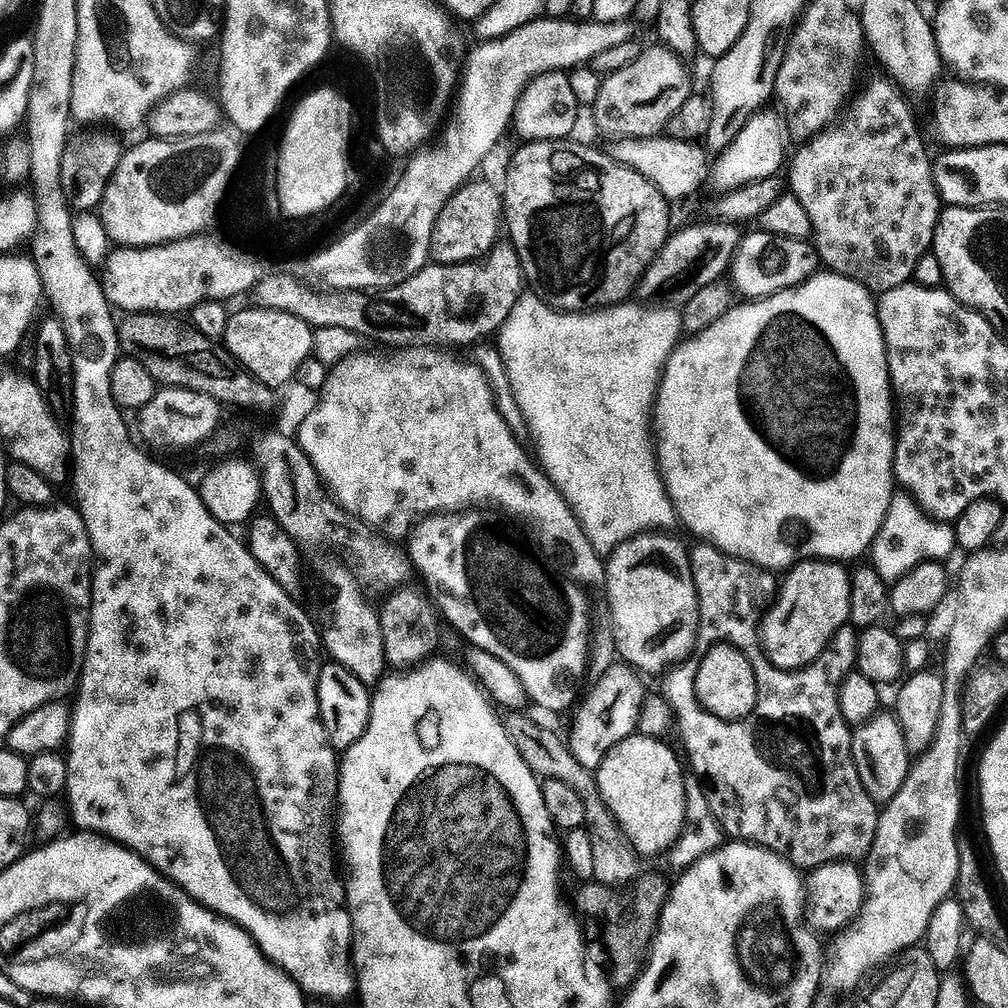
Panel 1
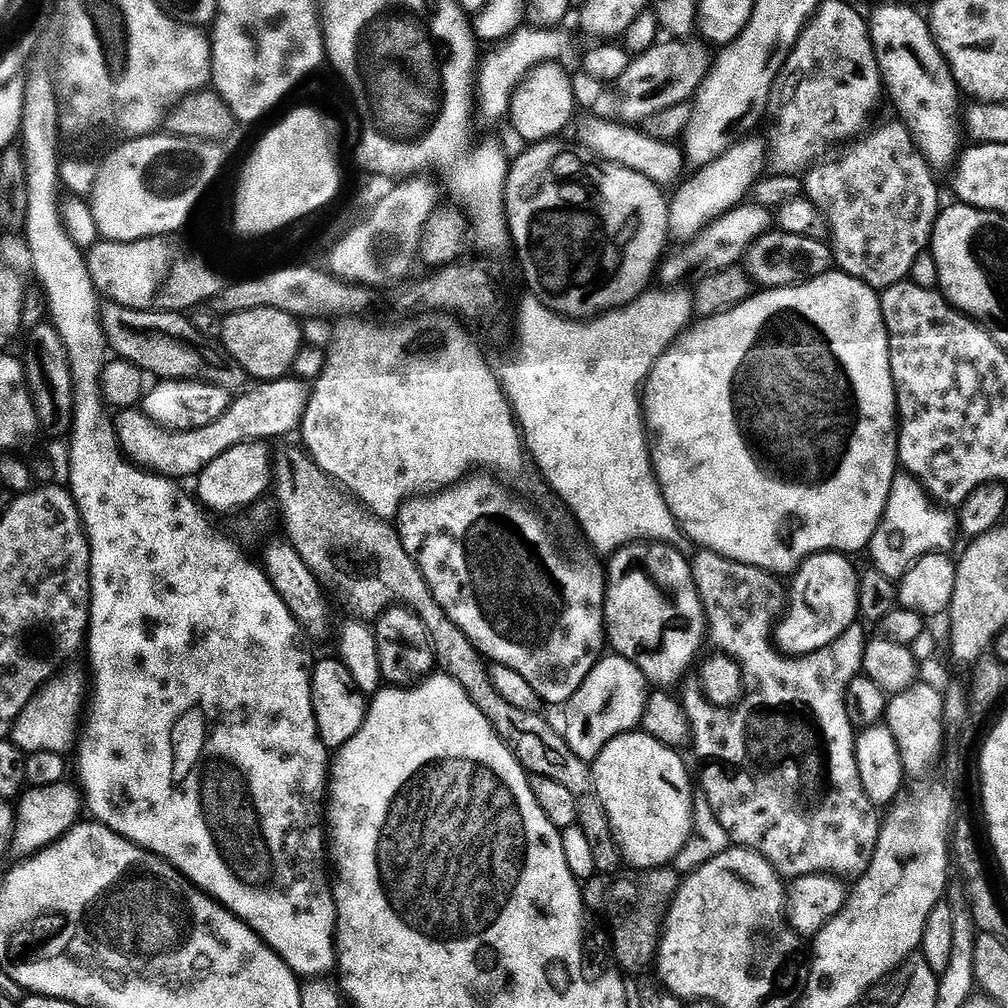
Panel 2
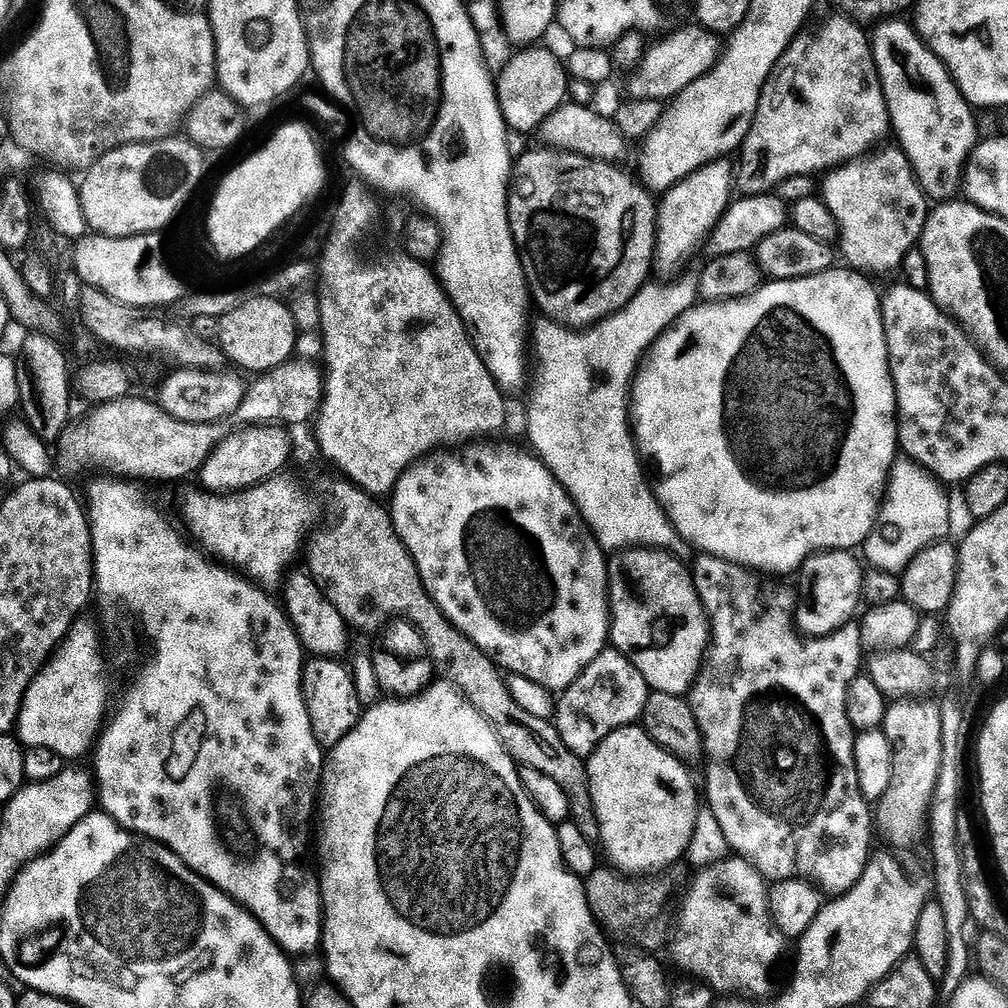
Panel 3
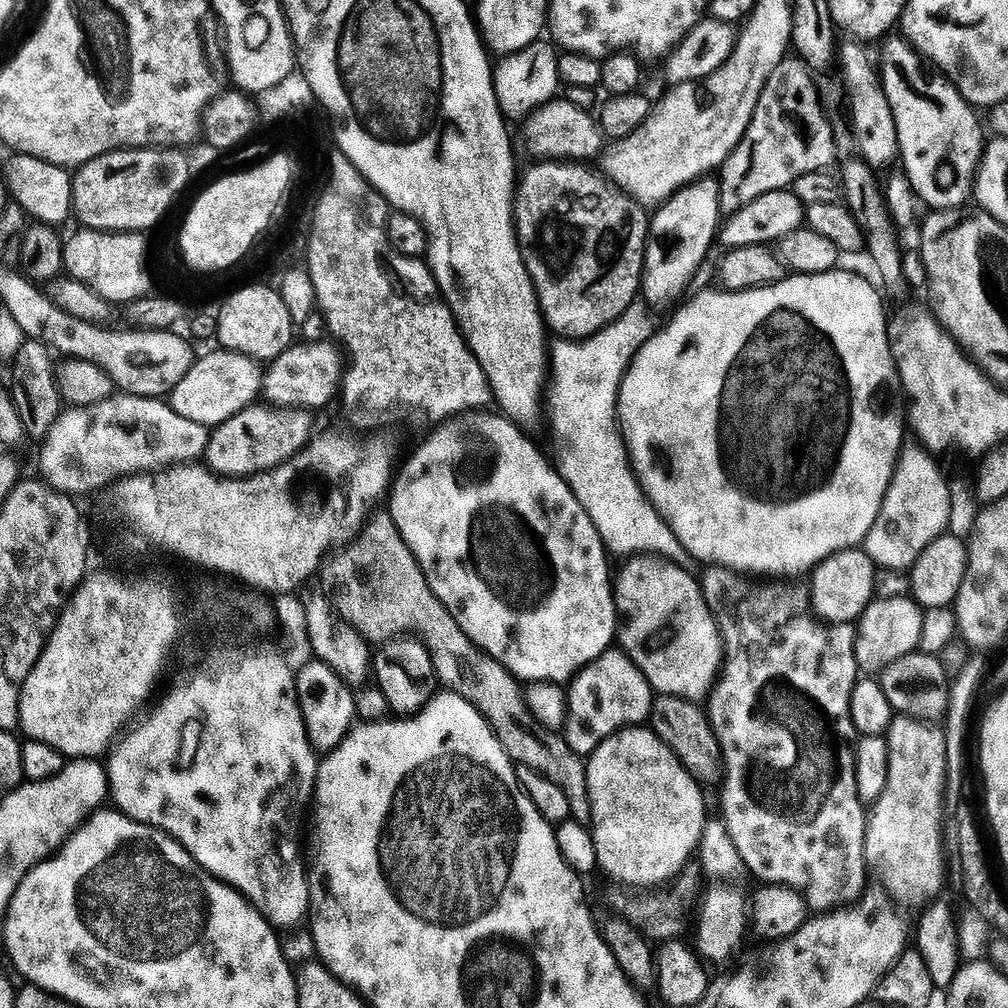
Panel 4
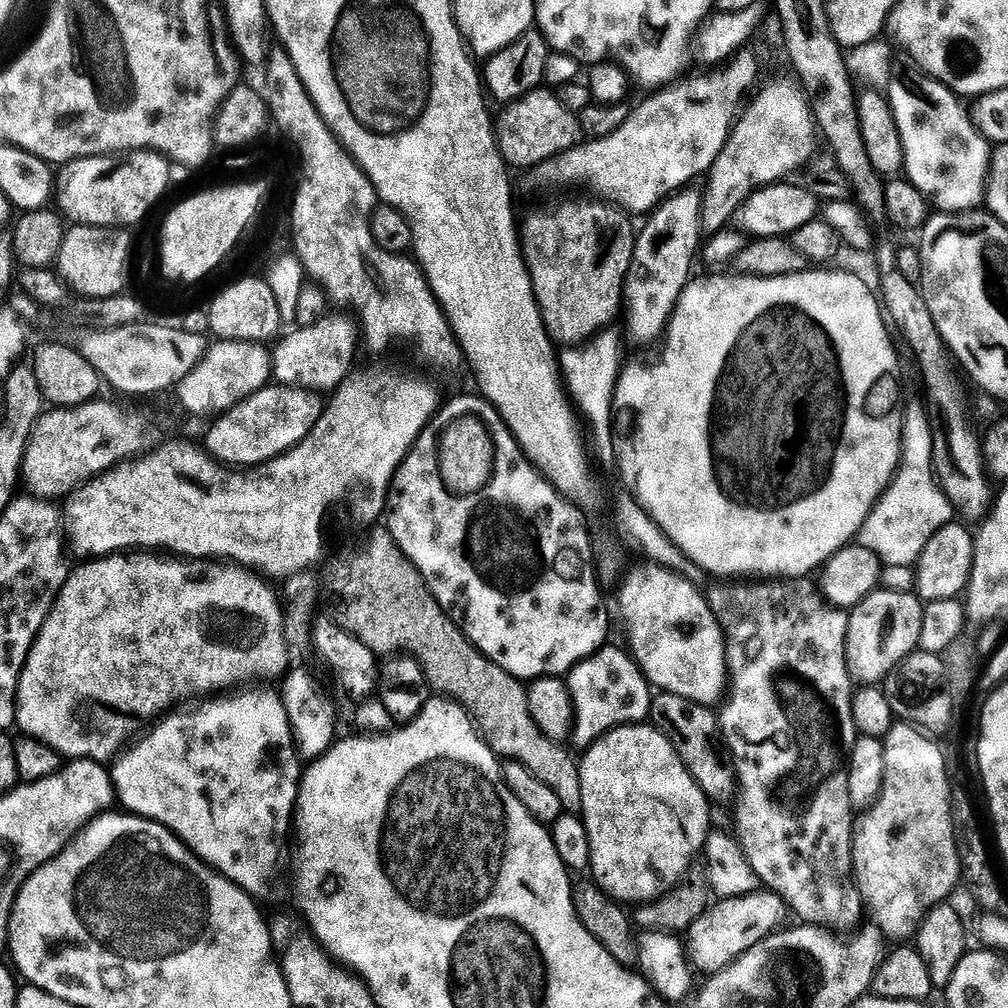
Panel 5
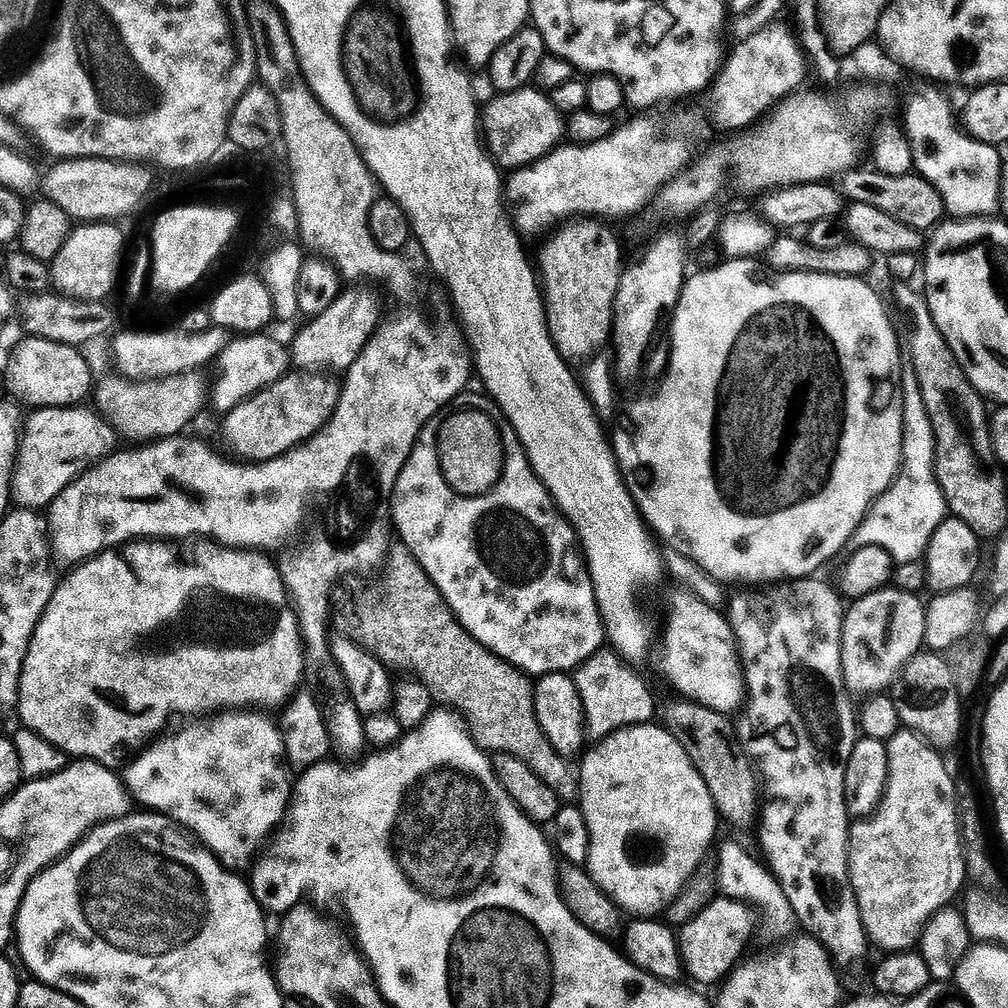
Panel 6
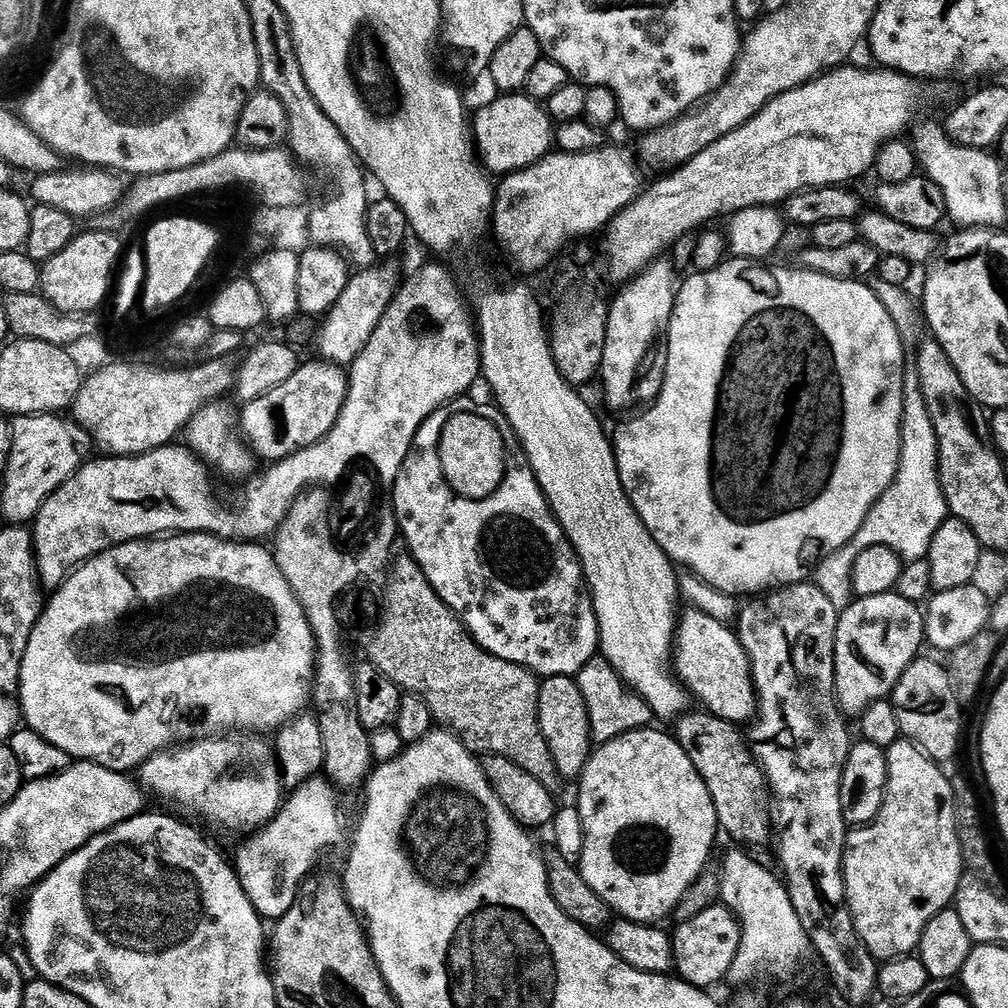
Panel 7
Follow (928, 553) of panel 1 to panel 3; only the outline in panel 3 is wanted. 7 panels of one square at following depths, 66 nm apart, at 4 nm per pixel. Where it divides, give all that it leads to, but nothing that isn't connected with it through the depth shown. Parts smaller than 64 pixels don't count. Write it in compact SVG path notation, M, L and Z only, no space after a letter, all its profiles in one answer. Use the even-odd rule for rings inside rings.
M907 458L897 459L892 465L892 474L888 477L888 486L876 524L862 545L862 552L868 555L867 563L878 570L900 574L919 552L943 541L952 524L948 496L943 491L947 492L920 465Z

